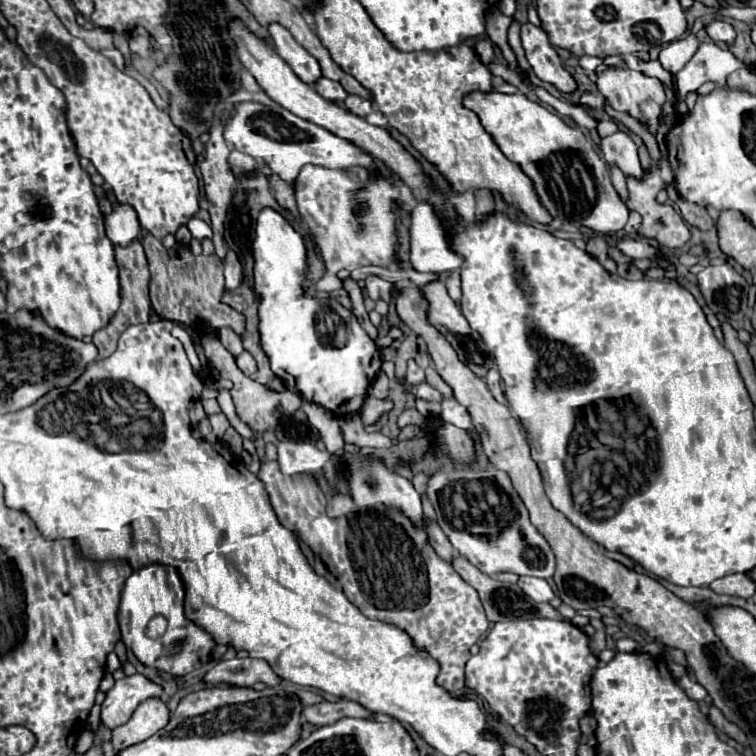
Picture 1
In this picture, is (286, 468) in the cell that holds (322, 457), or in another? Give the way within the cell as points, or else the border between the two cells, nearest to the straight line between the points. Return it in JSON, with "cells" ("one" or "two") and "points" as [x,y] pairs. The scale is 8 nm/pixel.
{"cells":"one","points":[[287,468]]}

